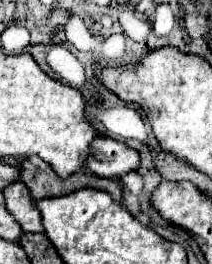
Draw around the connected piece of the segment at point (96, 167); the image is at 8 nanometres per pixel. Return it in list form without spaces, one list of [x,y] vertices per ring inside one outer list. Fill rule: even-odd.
[[[101,135],[91,141],[91,155],[87,157],[87,169],[91,173],[107,179],[119,179],[137,167],[139,153],[125,143]]]

